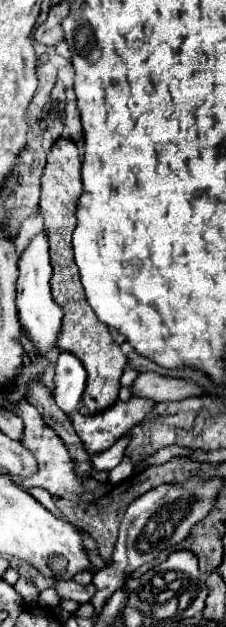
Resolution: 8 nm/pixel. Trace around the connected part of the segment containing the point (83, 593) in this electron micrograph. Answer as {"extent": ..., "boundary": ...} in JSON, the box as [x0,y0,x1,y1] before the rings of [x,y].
{"extent":[57,581,95,603],"boundary":[[[59,581],[57,583],[57,593],[61,599],[73,599],[77,603],[89,603],[91,597],[95,595],[95,585],[89,583],[89,585],[81,585],[81,583],[75,583],[75,581]]]}

